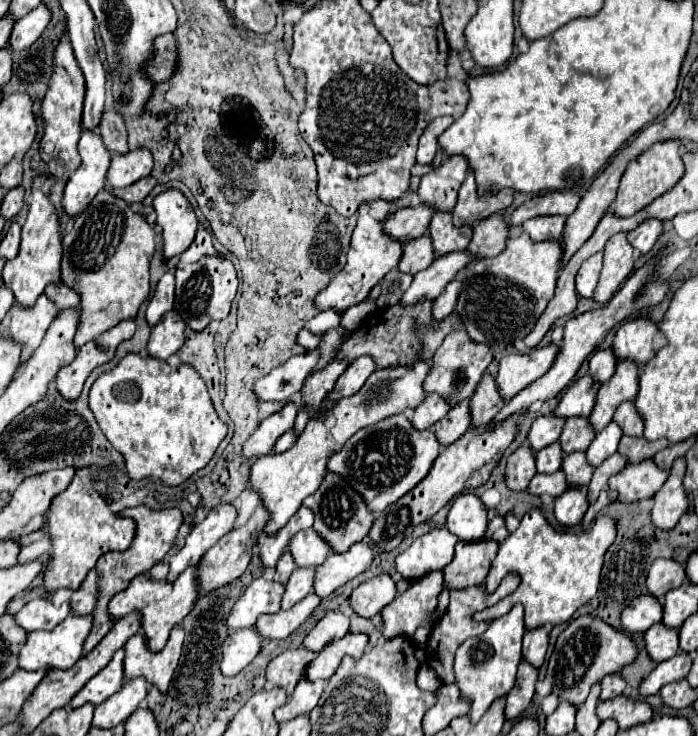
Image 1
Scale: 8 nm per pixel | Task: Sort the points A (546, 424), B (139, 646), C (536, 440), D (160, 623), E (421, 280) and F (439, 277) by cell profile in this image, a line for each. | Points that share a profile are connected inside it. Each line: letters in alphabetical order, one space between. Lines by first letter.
A C
B
D
E F

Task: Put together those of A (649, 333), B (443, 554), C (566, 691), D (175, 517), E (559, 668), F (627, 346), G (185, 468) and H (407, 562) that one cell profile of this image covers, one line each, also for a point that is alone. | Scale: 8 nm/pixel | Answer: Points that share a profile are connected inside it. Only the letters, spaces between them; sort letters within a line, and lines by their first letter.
A F
B H
C E
D
G

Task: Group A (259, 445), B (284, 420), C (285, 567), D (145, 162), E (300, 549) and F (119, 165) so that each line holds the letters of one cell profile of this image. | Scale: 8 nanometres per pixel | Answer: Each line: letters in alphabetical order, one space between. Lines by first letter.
A B
C
D F
E

